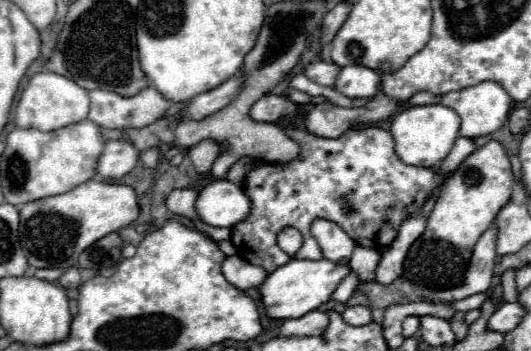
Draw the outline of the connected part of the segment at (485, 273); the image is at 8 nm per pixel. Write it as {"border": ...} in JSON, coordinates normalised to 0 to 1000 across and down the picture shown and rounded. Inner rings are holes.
{"border":[[[921,647],[891,704],[872,801],[861,818],[838,829],[797,823],[797,846],[819,863],[853,863],[891,835],[910,835],[925,818],[928,761],[932,761],[932,652]]]}

